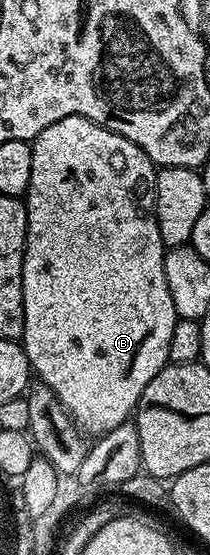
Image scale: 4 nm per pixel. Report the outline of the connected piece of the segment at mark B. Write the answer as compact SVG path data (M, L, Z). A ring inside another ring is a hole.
M64 116L64 120L56 120L56 124L48 124L48 128L44 128L44 132L40 132L40 136L34 139L32 143L32 180L28 184L24 201L26 204L26 251L24 252L24 260L22 261L22 299L24 300L24 328L20 345L26 351L28 360L30 361L30 369L36 375L37 381L44 383L48 388L52 388L52 392L60 400L60 404L73 418L75 426L87 435L101 436L112 428L116 428L122 422L127 421L138 408L138 401L144 392L144 388L148 388L148 384L152 384L155 375L159 374L163 368L170 362L170 353L168 352L168 344L172 344L172 328L176 328L178 323L178 313L176 312L176 304L172 304L172 292L168 292L168 276L164 276L164 260L166 259L167 247L162 244L160 236L160 228L158 227L158 218L154 215L154 180L156 177L156 167L154 161L149 158L136 144L132 144L132 140L124 140L124 136L120 136L116 132L112 132L108 128L104 128L100 124L96 124L92 120L88 120L84 116Z

